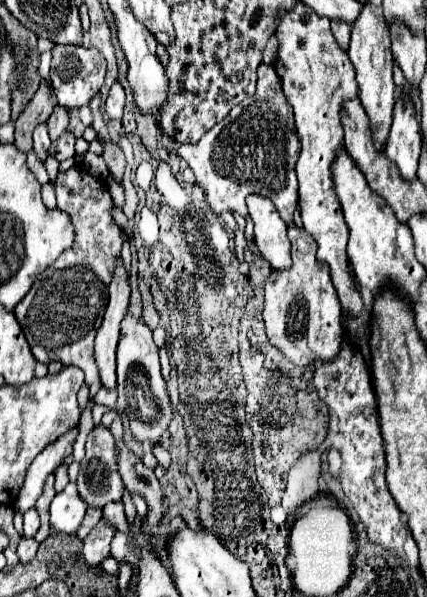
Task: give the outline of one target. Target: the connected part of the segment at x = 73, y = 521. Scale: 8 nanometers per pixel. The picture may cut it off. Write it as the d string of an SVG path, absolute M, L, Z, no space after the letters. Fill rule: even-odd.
M68 483L62 493L52 499L50 525L54 531L76 533L86 513L86 503L76 495L76 485Z

